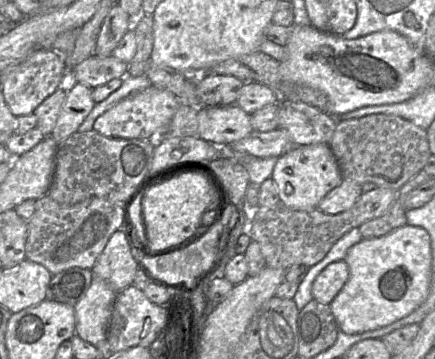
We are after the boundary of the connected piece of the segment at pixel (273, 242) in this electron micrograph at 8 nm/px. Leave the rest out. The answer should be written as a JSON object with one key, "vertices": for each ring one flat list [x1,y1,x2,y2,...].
{"vertices":[[377,187,362,193,349,209,335,215,323,213,317,208,293,210,282,203,270,208,257,208,250,211,247,231,251,239,260,245,267,267,288,269,295,264,311,267,320,262,344,234,383,215,397,195,396,190]]}

